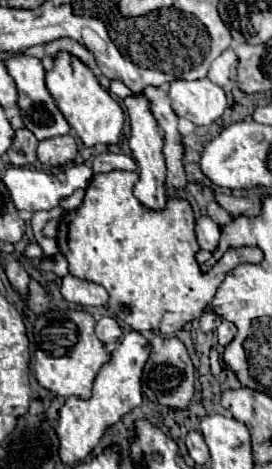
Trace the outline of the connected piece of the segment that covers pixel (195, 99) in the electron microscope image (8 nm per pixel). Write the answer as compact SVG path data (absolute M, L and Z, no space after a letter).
M209 79L171 81L169 99L173 111L179 117L185 117L195 125L205 127L215 123L227 108L225 91Z

